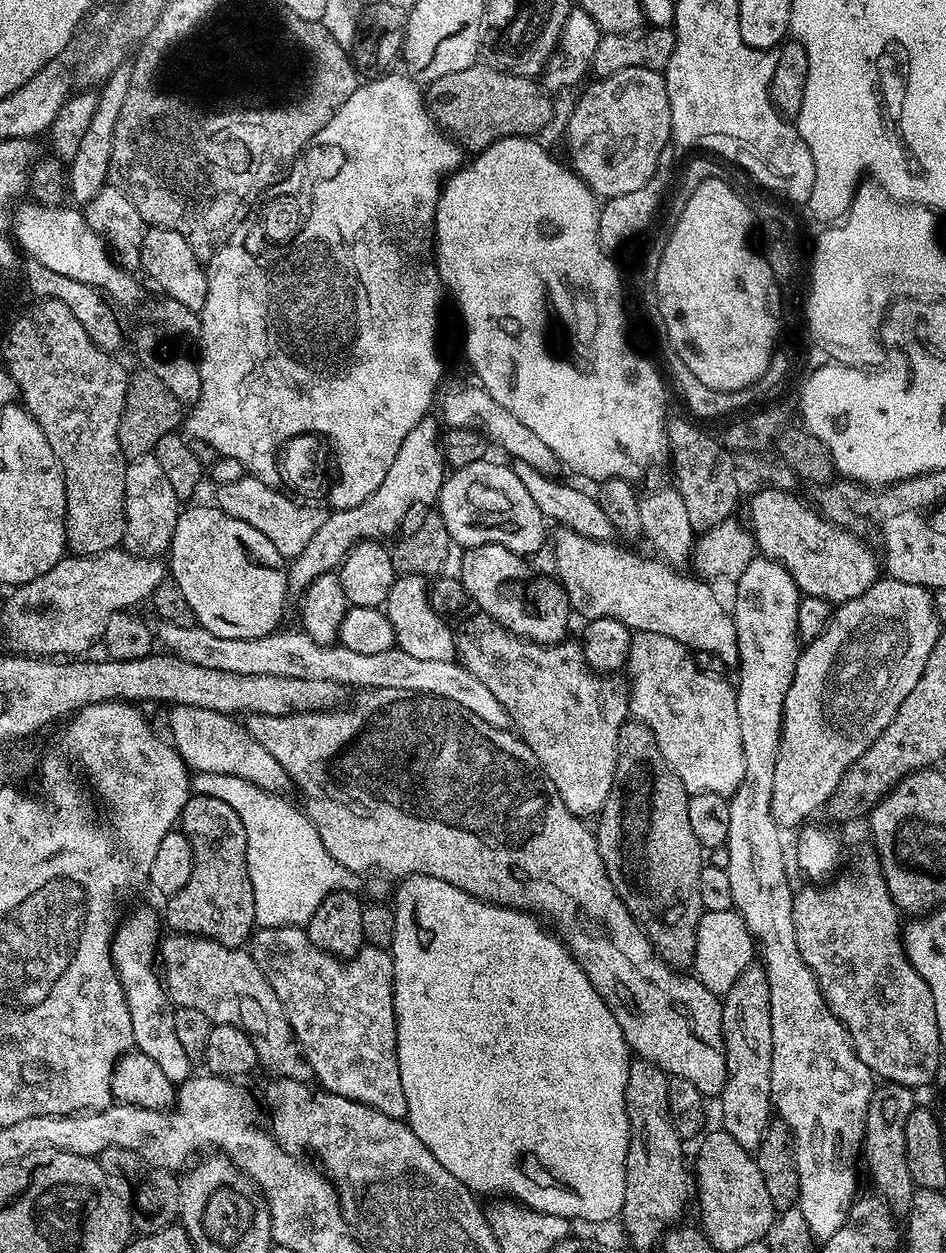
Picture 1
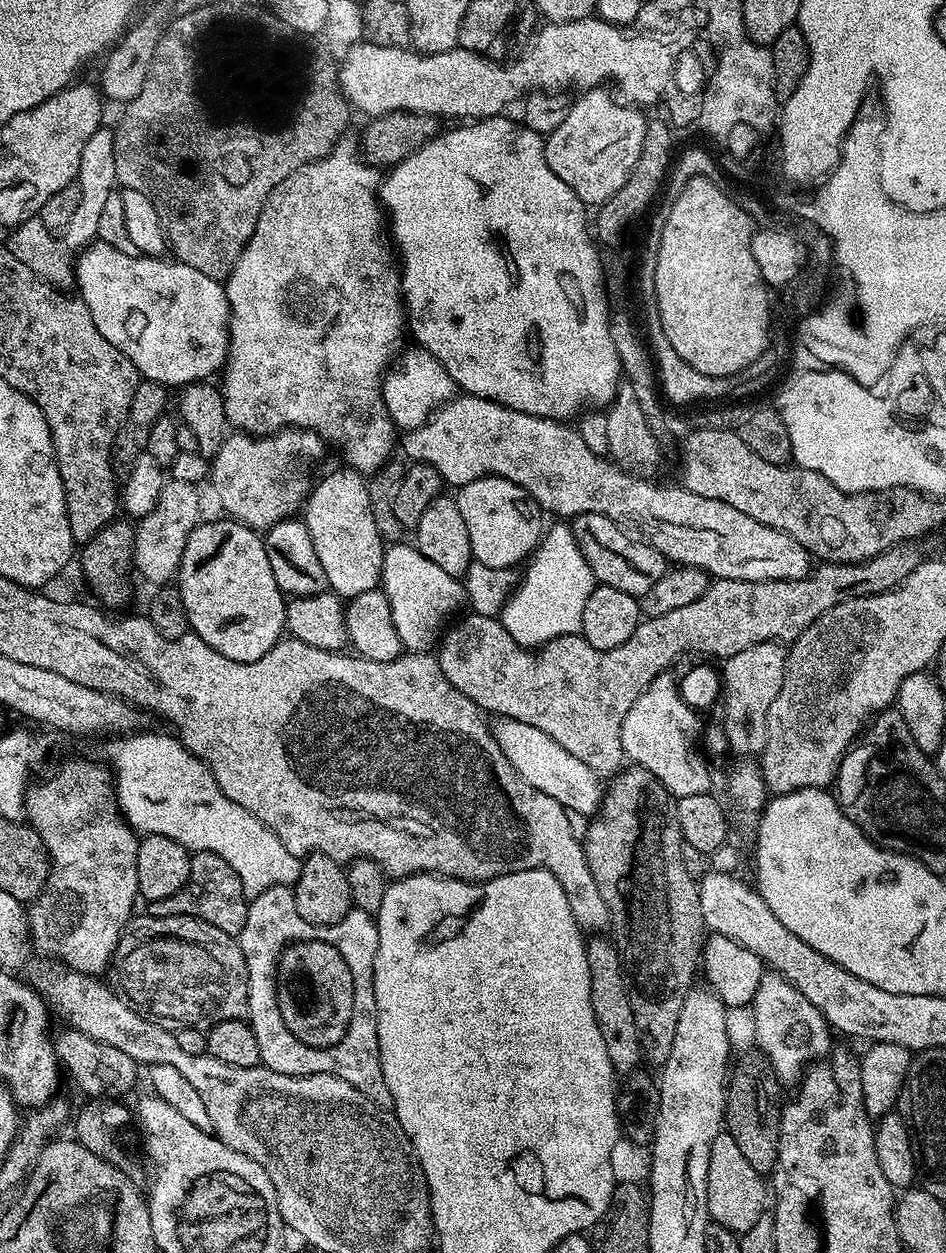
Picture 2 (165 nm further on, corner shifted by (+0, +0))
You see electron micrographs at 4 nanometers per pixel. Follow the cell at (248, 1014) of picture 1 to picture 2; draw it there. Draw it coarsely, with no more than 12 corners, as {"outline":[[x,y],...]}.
{"outline":[[193,916],[129,920],[112,956],[152,1012],[248,1016],[237,937]]}

